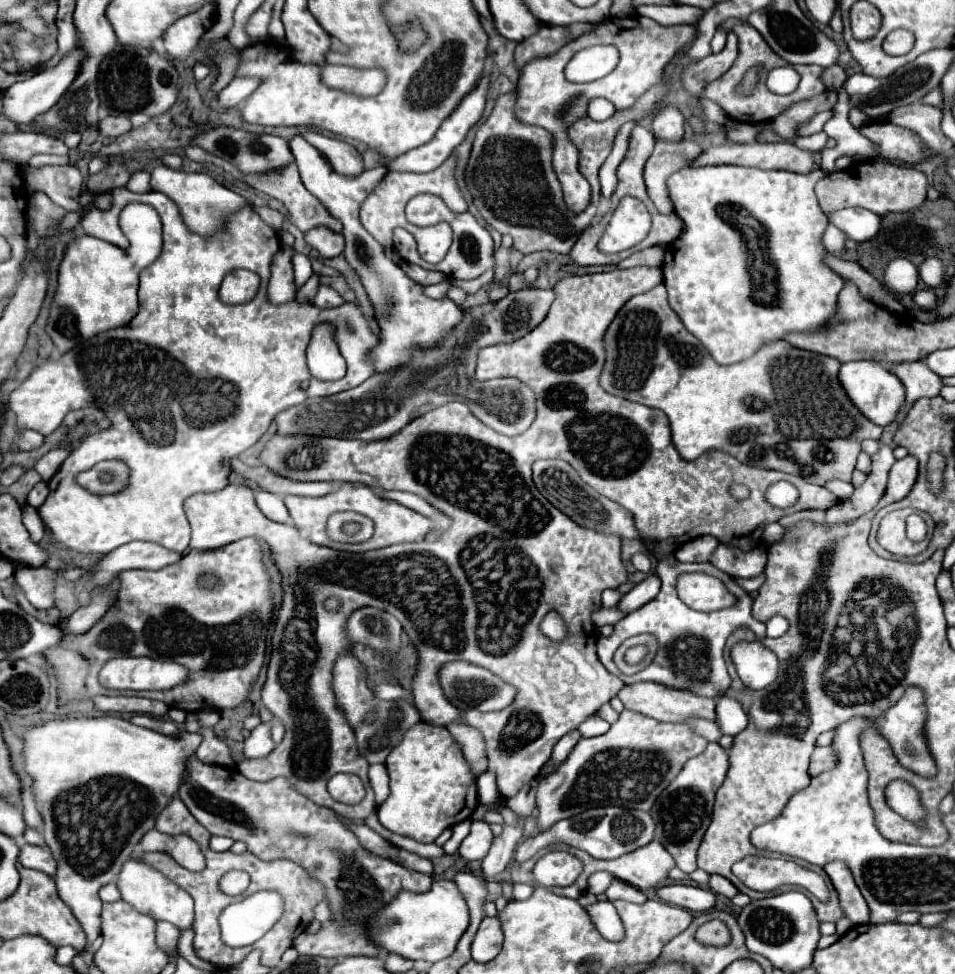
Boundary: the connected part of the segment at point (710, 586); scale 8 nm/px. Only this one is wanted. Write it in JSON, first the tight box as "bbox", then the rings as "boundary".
{"bbox":[677,573,733,610],"boundary":[[[685,573],[677,578],[679,598],[693,610],[719,610],[733,604],[733,596],[721,580],[705,573]]]}

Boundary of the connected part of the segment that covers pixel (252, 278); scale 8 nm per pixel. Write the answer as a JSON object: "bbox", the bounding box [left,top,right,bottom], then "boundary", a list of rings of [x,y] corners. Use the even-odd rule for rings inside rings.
{"bbox":[219,270,259,304],"boundary":[[[251,270],[229,272],[221,283],[219,298],[225,304],[245,304],[249,302],[259,288],[259,276]]]}

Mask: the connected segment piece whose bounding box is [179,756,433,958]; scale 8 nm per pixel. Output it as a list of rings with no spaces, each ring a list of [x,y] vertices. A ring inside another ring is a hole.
[[[195,756],[187,762],[189,774],[181,784],[179,798],[189,812],[215,836],[241,840],[261,860],[287,858],[307,868],[327,890],[333,922],[323,926],[319,934],[301,933],[293,940],[299,954],[323,958],[377,956],[379,948],[363,932],[363,920],[377,908],[389,904],[399,890],[427,892],[433,878],[413,872],[401,864],[367,852],[347,824],[331,810],[317,806],[299,794],[287,780],[253,782],[235,768],[207,766]]]

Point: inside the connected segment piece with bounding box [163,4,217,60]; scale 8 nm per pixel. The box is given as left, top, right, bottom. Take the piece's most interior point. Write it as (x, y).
(182, 38)

